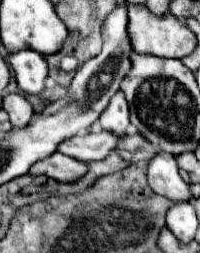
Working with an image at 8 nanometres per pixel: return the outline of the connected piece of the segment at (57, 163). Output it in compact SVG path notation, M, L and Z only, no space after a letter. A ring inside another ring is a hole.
M52 153L52 157L46 157L44 161L36 161L32 169L28 171L32 175L46 175L56 181L76 181L86 173L86 163L76 161L72 157L66 157L62 153Z

